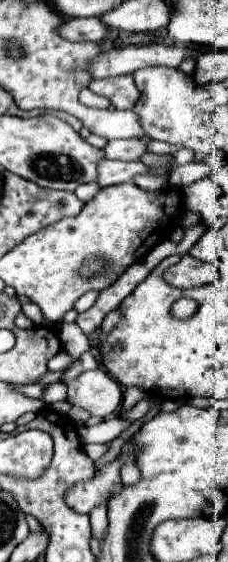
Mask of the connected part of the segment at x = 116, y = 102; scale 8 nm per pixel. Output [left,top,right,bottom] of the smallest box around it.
[89,73,139,109]

